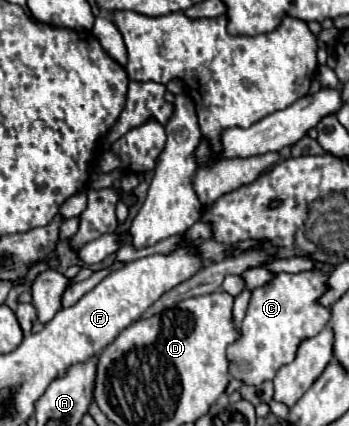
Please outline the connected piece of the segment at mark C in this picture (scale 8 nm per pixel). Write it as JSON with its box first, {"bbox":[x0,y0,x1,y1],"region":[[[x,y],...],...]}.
{"bbox":[226,270,328,386],"region":[[[316,270],[298,274],[276,274],[264,288],[252,290],[252,298],[242,324],[238,326],[238,340],[226,350],[230,360],[228,372],[242,384],[258,386],[272,380],[276,372],[296,358],[302,340],[316,336],[328,324],[328,308],[316,304],[320,292],[326,288],[328,276]]]}

